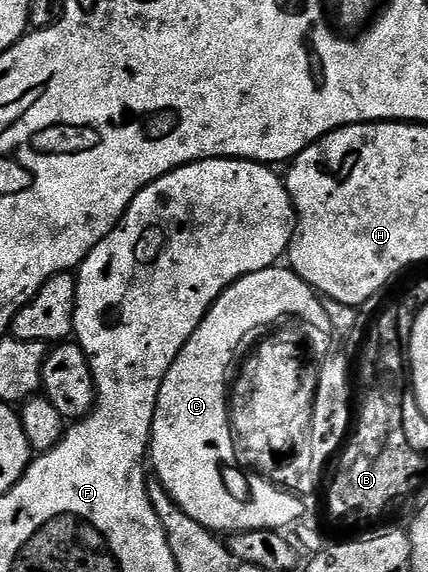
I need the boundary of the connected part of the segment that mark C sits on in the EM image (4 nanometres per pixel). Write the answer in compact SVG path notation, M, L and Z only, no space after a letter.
M275 267L256 271L252 275L244 275L236 283L232 283L212 303L212 307L204 315L200 327L184 343L184 347L176 355L172 367L168 367L168 375L164 375L164 383L160 387L160 395L156 399L156 415L150 432L149 460L154 461L153 472L168 491L178 508L194 519L196 523L203 525L215 535L233 535L247 533L257 529L285 530L303 518L298 512L298 503L290 501L290 497L280 499L278 495L269 490L269 486L261 482L251 481L247 472L232 463L231 441L226 432L227 418L221 414L223 395L221 393L226 376L228 375L228 352L232 351L232 343L236 336L244 332L245 326L252 323L268 322L272 317L278 317L278 313L292 313L305 318L318 329L334 333L332 322L328 319L328 313L324 311L323 298L315 293L300 275L296 275L289 267Z

